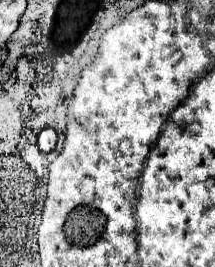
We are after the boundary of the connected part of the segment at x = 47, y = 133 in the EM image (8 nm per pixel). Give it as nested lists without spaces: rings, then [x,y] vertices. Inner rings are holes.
[[[44,128],[40,134],[38,134],[38,148],[42,152],[52,152],[56,146],[56,132],[52,128]]]

